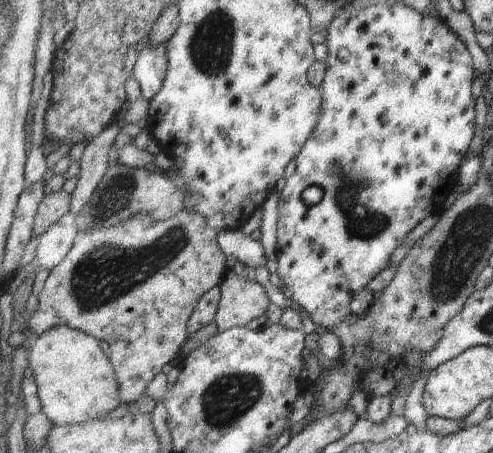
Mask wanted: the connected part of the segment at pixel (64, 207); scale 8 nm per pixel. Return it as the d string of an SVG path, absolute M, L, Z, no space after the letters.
M65 191L46 195L40 203L38 214L36 214L36 222L32 228L32 238L38 239L51 226L60 222L65 214L71 211L72 197Z

